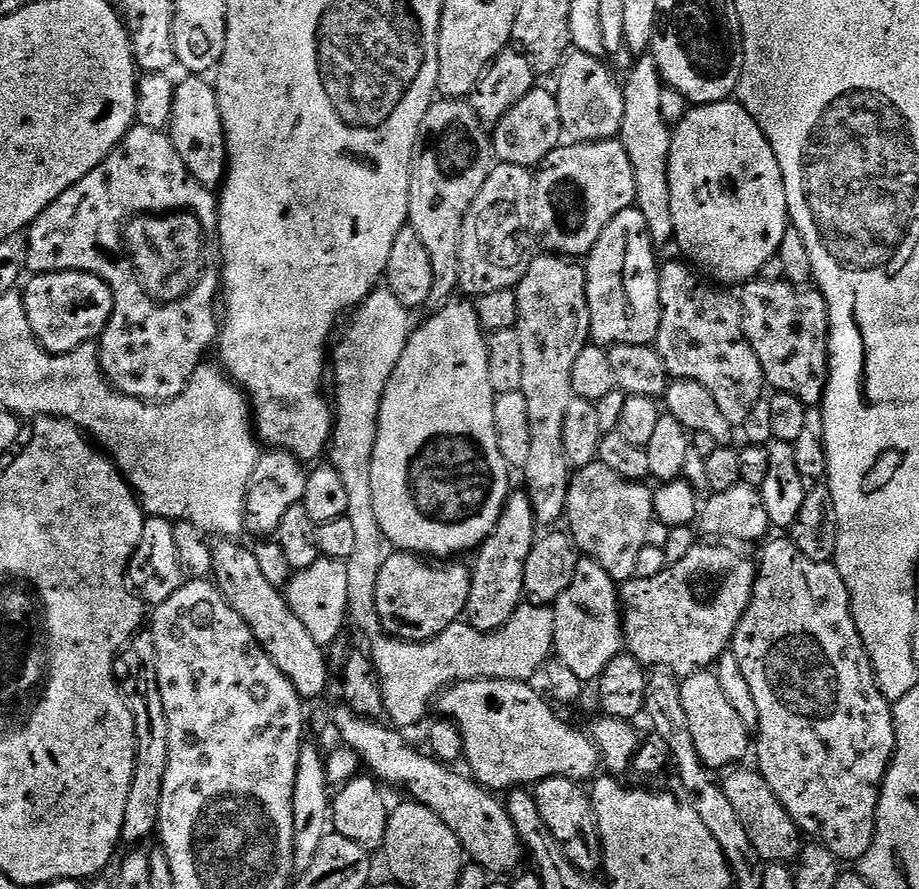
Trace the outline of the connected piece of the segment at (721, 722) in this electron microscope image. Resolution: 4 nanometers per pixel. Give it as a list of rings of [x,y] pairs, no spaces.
[[[698,670],[689,673],[687,679],[680,683],[679,697],[682,698],[682,708],[685,727],[692,736],[695,750],[707,769],[711,771],[726,767],[728,764],[742,759],[748,750],[748,736],[745,730],[726,714],[721,714],[720,704],[716,700],[719,695],[718,677],[708,670]]]

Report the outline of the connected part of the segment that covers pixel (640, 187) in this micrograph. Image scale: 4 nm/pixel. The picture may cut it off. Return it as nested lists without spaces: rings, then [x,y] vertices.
[[[648,56],[639,57],[636,66],[624,82],[625,115],[618,137],[630,154],[631,165],[635,168],[635,205],[642,214],[645,231],[657,251],[662,252],[675,235],[674,207],[668,186],[667,155],[671,152],[671,131],[660,120],[657,106],[662,77],[655,61]]]

